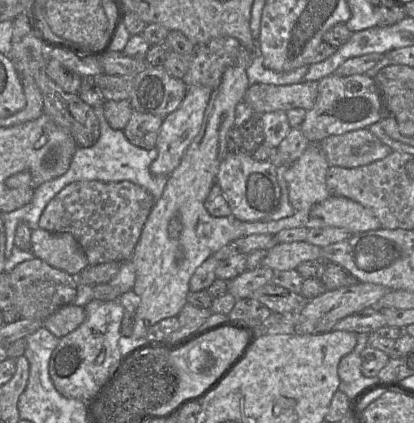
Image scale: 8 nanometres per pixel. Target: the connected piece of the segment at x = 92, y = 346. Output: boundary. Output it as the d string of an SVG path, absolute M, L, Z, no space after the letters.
M93 299L84 307L86 318L74 331L60 338L49 363L55 388L66 398L86 401L114 371L123 351L121 322L125 309L119 302Z

